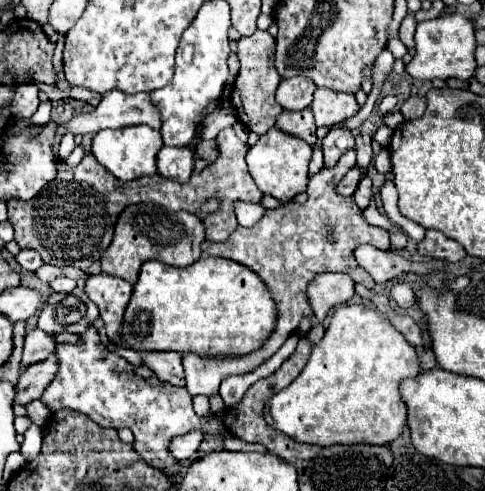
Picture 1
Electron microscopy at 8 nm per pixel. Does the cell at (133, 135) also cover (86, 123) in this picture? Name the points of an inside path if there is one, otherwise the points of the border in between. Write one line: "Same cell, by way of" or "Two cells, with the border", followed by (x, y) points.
Two cells, with the border (95, 135), (100, 130), (139, 125), (148, 125), (150, 128), (160, 131)

